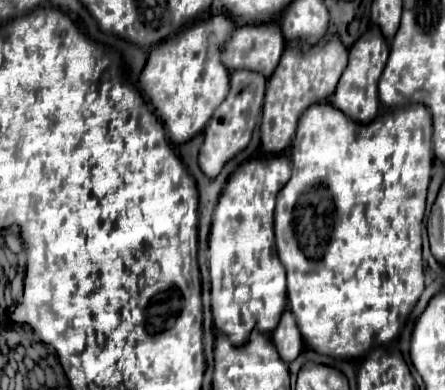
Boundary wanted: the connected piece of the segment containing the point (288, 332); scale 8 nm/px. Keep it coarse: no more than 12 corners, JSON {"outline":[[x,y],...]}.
{"outline":[[291,310],[281,314],[271,340],[285,362],[299,356],[303,338]]}

